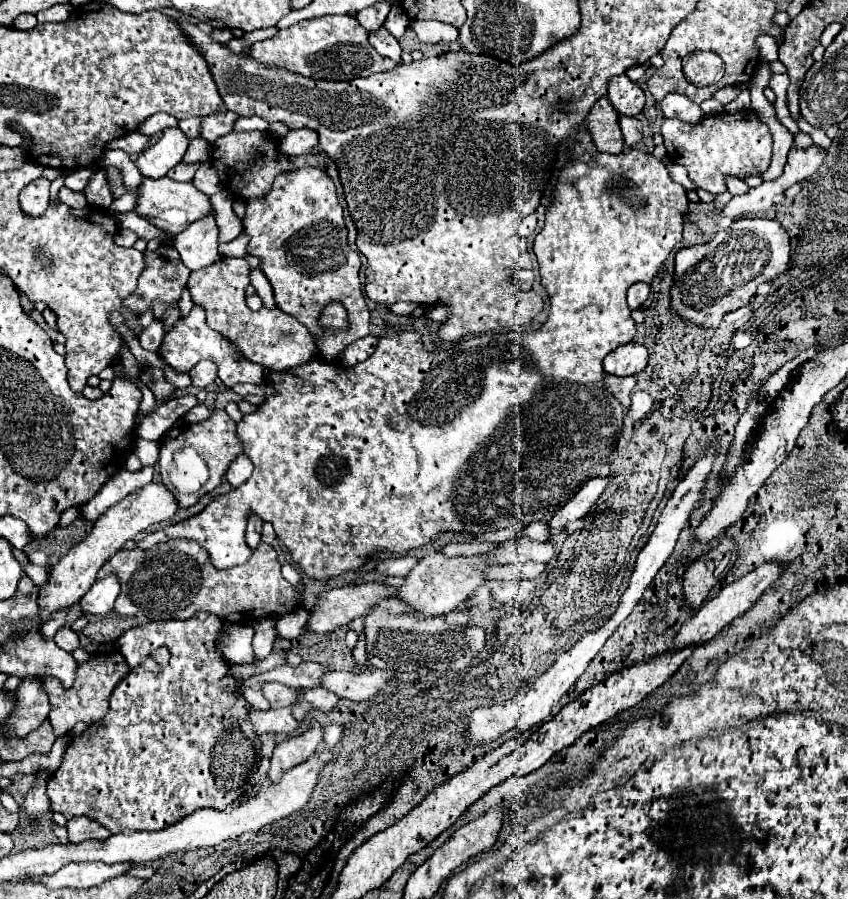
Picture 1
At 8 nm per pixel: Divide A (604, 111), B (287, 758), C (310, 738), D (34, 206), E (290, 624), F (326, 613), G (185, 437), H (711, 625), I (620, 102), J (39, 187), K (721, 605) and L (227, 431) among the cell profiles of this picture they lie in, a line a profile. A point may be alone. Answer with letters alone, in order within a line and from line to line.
A
B C
D J
E
F
G L
H K
I

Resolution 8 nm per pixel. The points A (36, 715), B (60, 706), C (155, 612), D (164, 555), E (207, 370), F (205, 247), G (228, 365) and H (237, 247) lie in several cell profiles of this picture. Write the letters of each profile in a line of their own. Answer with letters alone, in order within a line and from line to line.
A
B
C D
E
F
G
H

